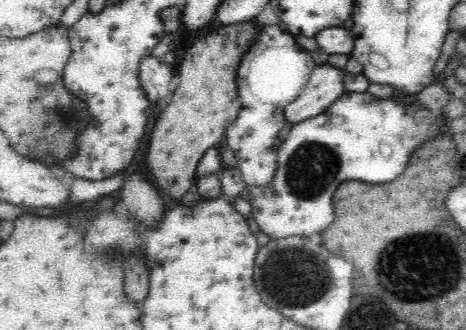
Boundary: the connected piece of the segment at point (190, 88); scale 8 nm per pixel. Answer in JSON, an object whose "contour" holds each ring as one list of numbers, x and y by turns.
{"contour":[[257,18,228,25,216,23,208,33,204,32,204,36,196,37,192,47,188,47,184,51,184,58,176,69,176,71,180,71,177,77,180,79,180,85,174,91,174,97,168,103,166,111,160,115,160,119,152,131,152,137,150,137,150,147,148,147,150,173,156,181,156,185,172,199,180,200,180,197,190,189,193,184,192,177,194,177,192,173,196,173,197,163,206,150,222,142,226,128,237,118,240,109,236,83,238,59,242,59,242,51,247,51,254,45,259,25]]}

